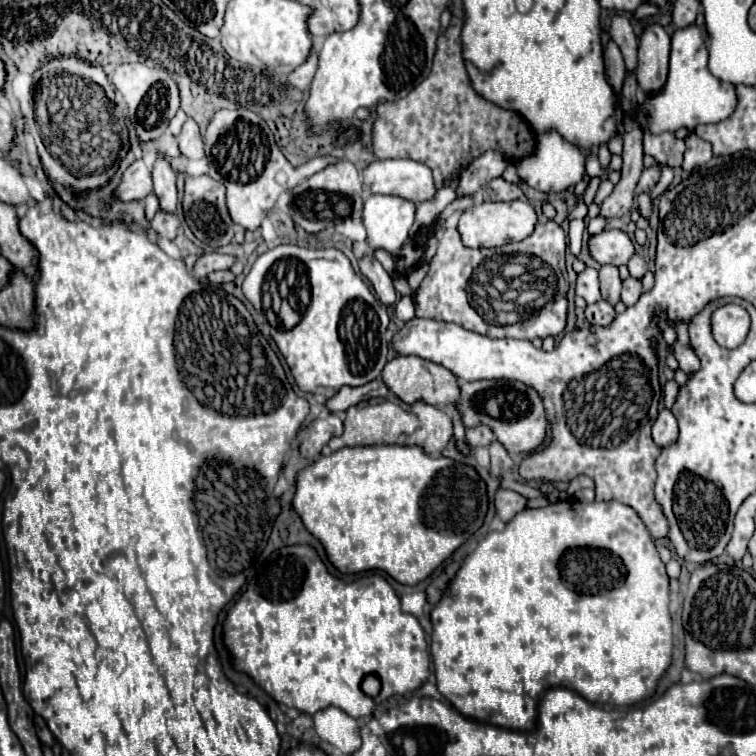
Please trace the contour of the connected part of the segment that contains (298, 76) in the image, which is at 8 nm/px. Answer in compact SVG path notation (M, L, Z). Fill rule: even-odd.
M312 48L310 50L310 56L306 58L306 62L300 64L294 72L288 74L290 84L294 84L300 90L308 90L314 74L316 74L316 64L318 64L318 54L316 54L316 48Z

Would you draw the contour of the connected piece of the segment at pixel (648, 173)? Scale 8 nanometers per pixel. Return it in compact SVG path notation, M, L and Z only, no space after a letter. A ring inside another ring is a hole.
M654 166L654 168L646 168L646 170L642 172L642 176L640 176L640 182L638 182L636 194L650 192L650 190L654 188L654 184L658 182L658 178L660 178L660 170L658 170L658 166Z

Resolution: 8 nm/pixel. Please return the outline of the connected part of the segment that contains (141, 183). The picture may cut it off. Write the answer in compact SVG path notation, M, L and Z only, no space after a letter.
M136 160L122 174L122 180L114 192L114 198L120 202L142 200L152 192L152 174L144 160Z

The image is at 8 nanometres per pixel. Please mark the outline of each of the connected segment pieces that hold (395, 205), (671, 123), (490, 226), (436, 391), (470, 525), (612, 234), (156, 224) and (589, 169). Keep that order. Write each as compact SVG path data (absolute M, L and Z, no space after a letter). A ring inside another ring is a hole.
M372 194L364 202L362 222L368 232L368 244L396 254L408 240L416 206L398 196Z
M688 26L676 30L672 34L672 48L670 48L670 68L668 78L662 90L654 94L646 94L646 104L650 104L652 112L644 114L636 108L634 118L638 120L642 130L652 134L660 132L676 132L680 128L694 130L698 124L712 124L718 120L726 120L730 112L734 112L734 86L728 82L718 80L708 72L708 48L702 36L702 30L696 26Z
M528 200L512 202L480 202L462 212L458 232L468 248L494 248L508 242L520 242L534 232L536 212Z
M396 356L384 366L382 380L388 384L388 388L402 398L406 404L414 404L416 400L426 400L428 404L440 406L440 404L456 404L460 400L460 386L458 378L444 366L434 364L430 360L418 358L418 356Z
M354 446L354 448L342 448L332 452L330 456L320 456L314 464L306 466L298 478L296 478L296 496L294 496L294 508L300 514L304 526L308 528L310 534L314 534L322 544L328 554L328 560L346 574L354 572L364 572L364 570L384 570L390 574L394 580L402 584L418 584L426 580L448 556L454 554L454 550L466 542L484 522L486 512L488 512L488 494L486 494L486 482L480 478L474 466L456 462L446 456L430 456L424 452L420 446Z
M604 230L588 240L590 254L600 264L622 266L634 256L634 242L622 230Z
M156 212L156 216L152 218L152 228L156 230L158 234L158 240L160 238L170 238L174 240L176 238L176 228L178 228L178 218L174 214L166 214L166 212Z
M590 154L588 156L588 160L586 160L586 174L590 176L590 178L604 178L606 176L606 172L600 168L600 162L598 162L598 158L594 156L594 154Z

